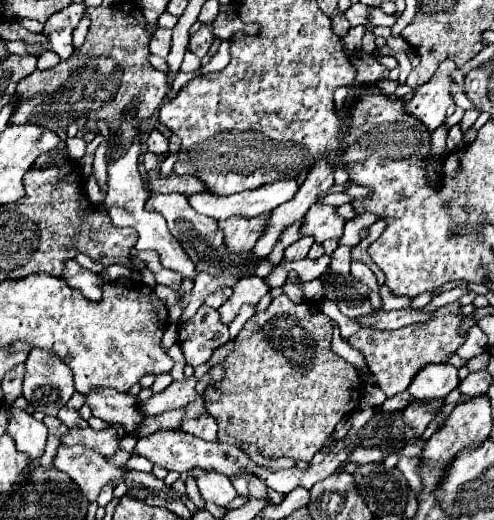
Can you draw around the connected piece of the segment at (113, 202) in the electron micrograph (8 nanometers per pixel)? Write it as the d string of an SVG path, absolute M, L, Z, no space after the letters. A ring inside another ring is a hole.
M136 139L134 145L114 163L108 163L108 193L104 199L104 207L108 211L108 217L112 219L112 225L116 227L132 227L138 231L136 249L154 249L160 253L160 261L166 269L178 271L182 279L196 279L198 269L194 261L188 257L188 253L176 243L176 239L170 235L166 227L166 219L158 213L148 213L144 209L144 203L148 199L148 191L144 189L144 181L138 171L138 155L140 155L140 141Z

